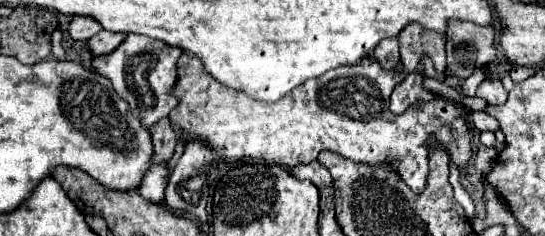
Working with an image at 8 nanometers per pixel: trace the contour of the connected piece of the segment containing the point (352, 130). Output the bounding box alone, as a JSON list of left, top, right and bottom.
[169,51,471,191]

